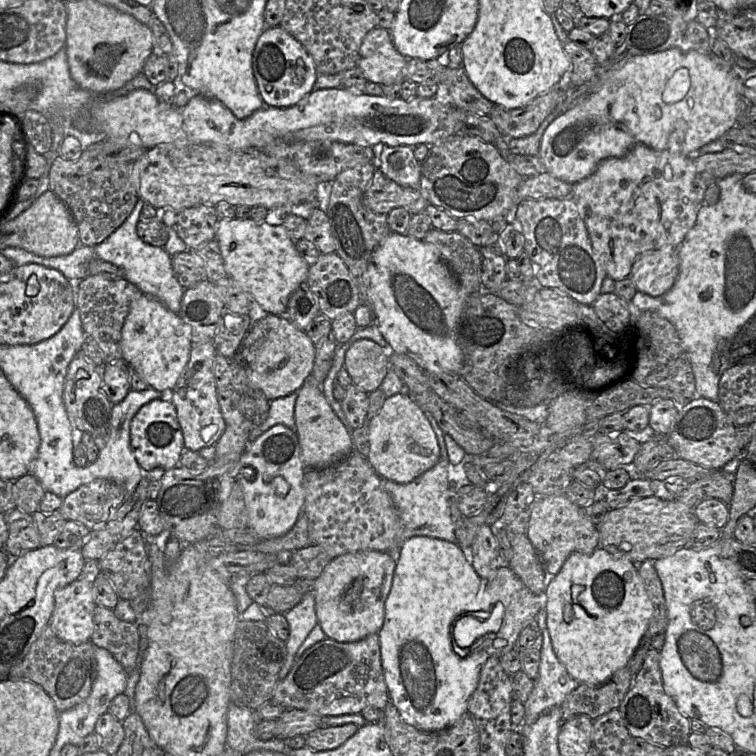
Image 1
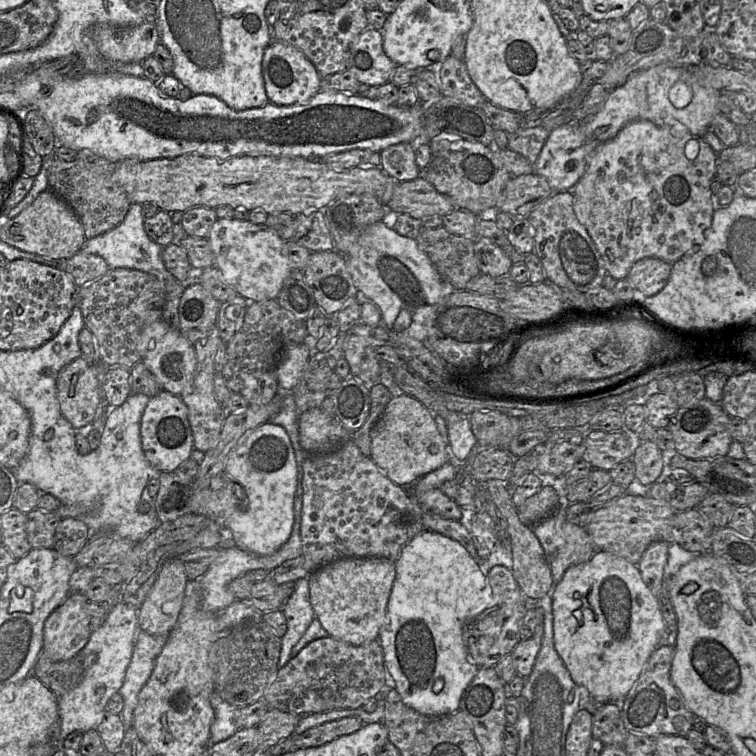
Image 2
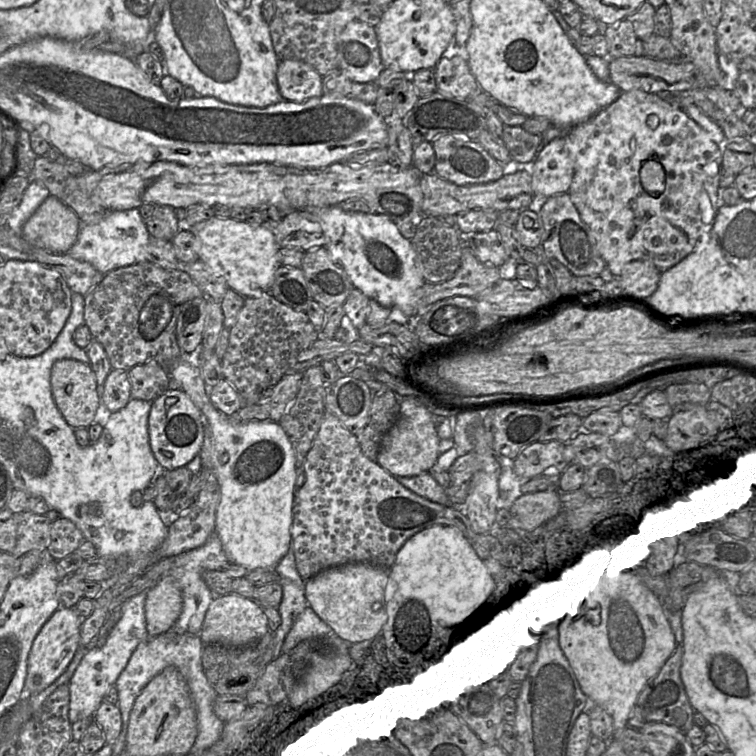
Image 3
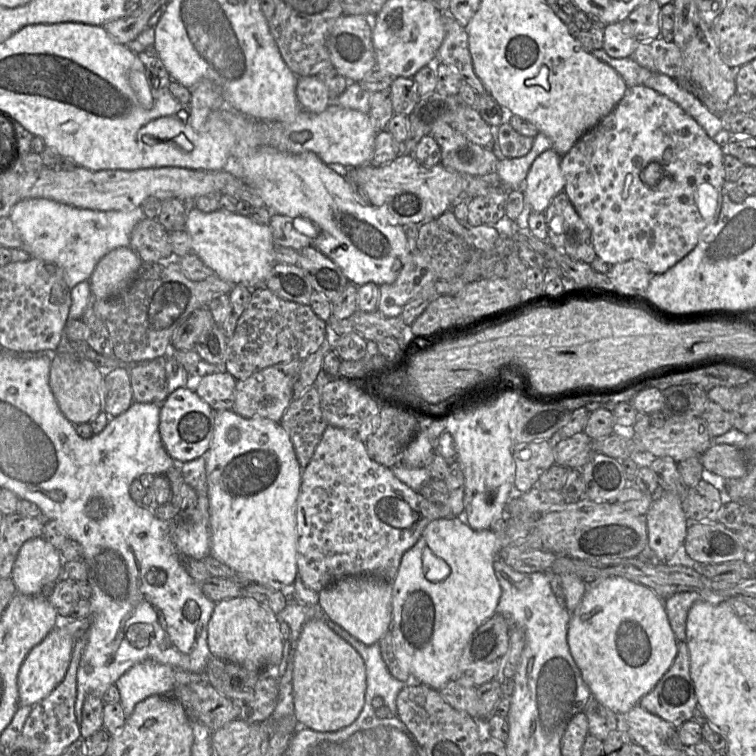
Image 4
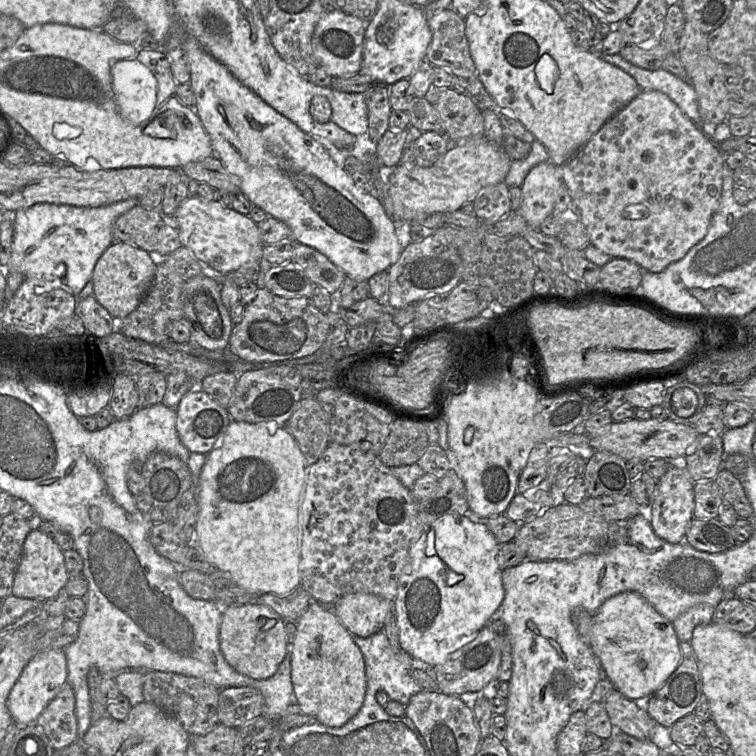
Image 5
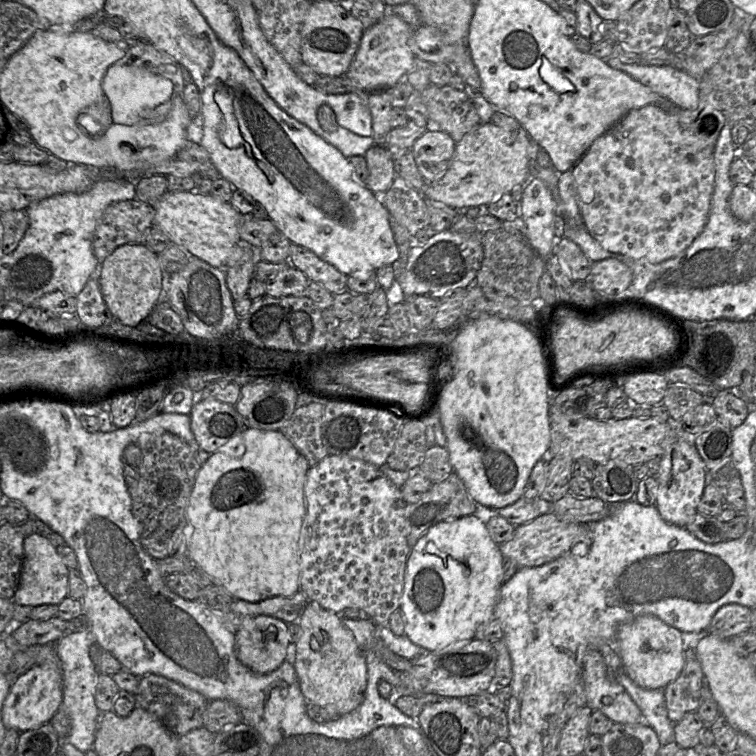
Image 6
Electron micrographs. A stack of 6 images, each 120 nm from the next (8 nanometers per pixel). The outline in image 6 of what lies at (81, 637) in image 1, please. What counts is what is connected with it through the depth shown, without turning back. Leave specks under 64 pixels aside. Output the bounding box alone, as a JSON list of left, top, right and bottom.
[2,665,63,733]

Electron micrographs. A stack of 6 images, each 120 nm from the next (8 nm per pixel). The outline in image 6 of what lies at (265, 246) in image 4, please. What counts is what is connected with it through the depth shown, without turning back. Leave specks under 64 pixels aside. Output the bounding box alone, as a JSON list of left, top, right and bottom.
[155,192,241,268]

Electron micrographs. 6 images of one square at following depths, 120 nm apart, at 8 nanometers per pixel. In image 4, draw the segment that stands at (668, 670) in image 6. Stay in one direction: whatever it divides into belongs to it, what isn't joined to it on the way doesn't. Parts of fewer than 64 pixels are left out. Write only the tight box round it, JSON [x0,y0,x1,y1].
[567,576,678,716]

